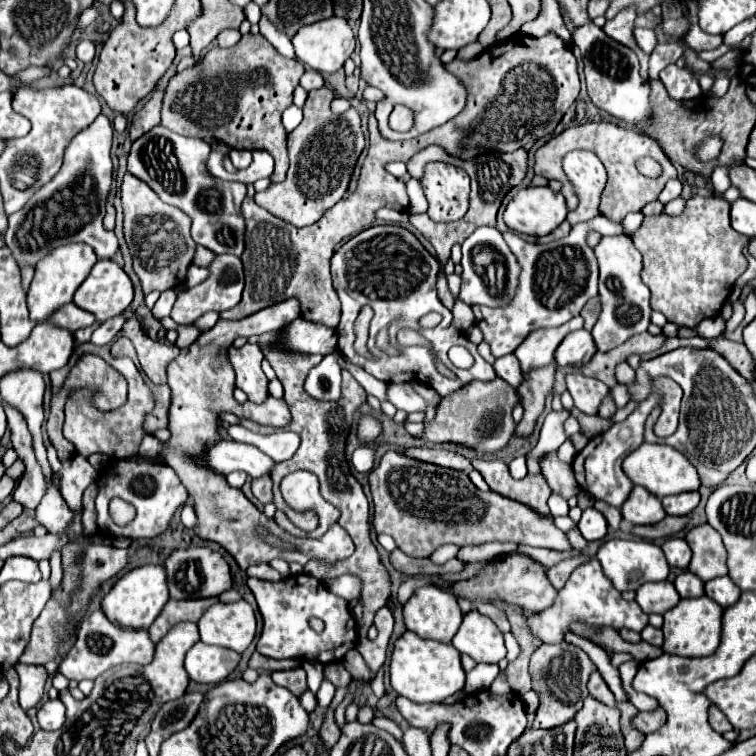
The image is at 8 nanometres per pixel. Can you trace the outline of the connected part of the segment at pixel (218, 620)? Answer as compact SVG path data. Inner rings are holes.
M245 600L231 604L217 602L201 616L197 626L203 644L231 648L243 654L255 638L255 612Z

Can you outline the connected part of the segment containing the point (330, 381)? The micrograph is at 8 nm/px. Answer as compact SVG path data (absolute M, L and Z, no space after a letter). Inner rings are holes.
M325 356L307 376L305 392L315 400L339 400L341 398L341 366L337 356Z

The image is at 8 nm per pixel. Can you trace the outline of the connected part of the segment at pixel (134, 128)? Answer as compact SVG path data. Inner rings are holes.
M157 90L151 100L135 112L131 128L129 128L129 136L131 142L137 140L139 136L143 136L145 132L149 132L151 128L155 128L159 124L159 110L161 110L161 98L163 98L163 90Z

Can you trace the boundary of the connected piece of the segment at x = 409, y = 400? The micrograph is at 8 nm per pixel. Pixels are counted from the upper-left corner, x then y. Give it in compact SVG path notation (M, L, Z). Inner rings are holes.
M389 384L387 386L387 400L405 412L425 412L427 410L427 400L421 398L411 384Z

